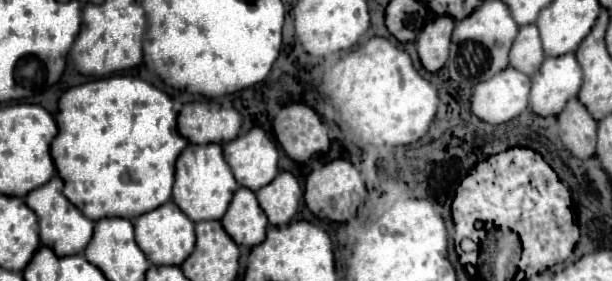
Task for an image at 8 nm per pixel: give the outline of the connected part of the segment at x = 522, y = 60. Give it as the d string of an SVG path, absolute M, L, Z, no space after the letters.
M527 24L519 28L519 34L515 38L515 46L511 46L511 58L509 66L515 70L531 76L535 70L539 70L541 62L545 60L539 30L535 24Z

